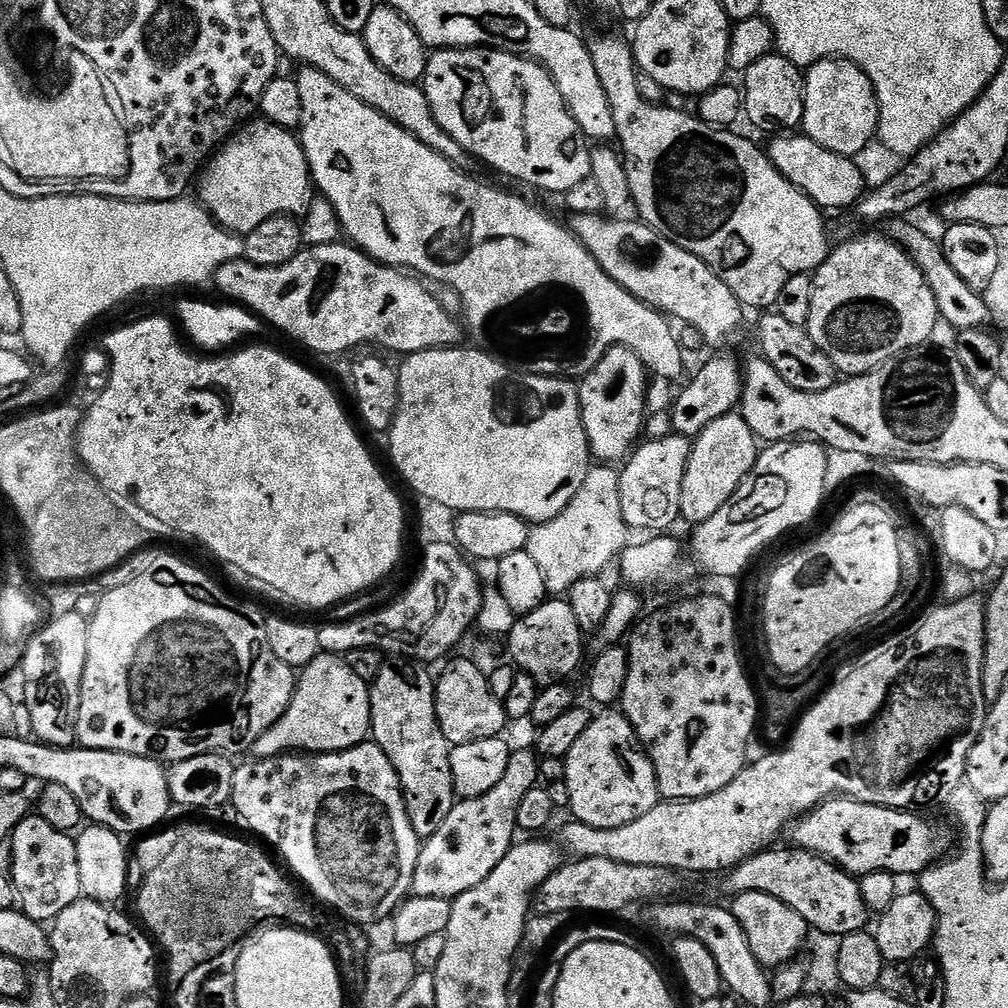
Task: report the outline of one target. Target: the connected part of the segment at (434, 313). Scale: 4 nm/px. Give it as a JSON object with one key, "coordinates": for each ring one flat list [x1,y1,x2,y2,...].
{"coordinates":[[348,242,313,244,301,248,290,262,282,266,263,268,246,259,226,262,214,277,214,285,233,305,255,313,265,325,273,324,292,340,297,340,312,352,336,356,348,352,359,344,381,344,392,352,411,354,431,348,451,348,459,345,462,324,456,320,423,288,415,275,379,263]]}

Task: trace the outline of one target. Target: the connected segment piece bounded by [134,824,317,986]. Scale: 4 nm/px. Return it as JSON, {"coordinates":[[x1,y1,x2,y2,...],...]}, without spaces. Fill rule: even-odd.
{"coordinates":[[200,824,167,828,145,835,141,839,144,841,134,848,134,860,140,863,140,872,144,875,140,880,140,893,136,896,139,923,158,945,163,959,164,956,168,959,168,980,172,986,180,984,198,966,247,941,257,929,269,922,283,922,310,933,317,931,316,916,308,909,307,902,296,893,297,885,287,875,284,877,280,873,281,865,275,859,272,861,262,849,255,848,248,840,239,840,236,836,203,828]]}

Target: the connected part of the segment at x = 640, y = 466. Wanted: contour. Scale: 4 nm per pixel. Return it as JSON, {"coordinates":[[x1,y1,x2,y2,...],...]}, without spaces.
{"coordinates":[[673,434,657,440,645,439,628,457,619,473,622,518,626,518,629,529,641,528,644,534,664,534,675,520,681,519,682,478,691,453,692,440]]}

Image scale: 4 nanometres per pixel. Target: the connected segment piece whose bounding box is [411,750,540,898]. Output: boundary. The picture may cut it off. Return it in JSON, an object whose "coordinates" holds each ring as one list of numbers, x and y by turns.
{"coordinates":[[532,750,513,751,506,774,502,774,502,782,478,798,460,800,454,810,450,810,446,822,442,822,438,834,421,843,411,895,455,898,466,894,466,890,474,890,478,882,486,882,486,878,490,878,490,870,494,870,494,866,498,866,498,862,502,862,502,858,506,858,512,849,518,836,518,805,525,794,530,794,530,790,537,787,539,780,540,760,537,753]]}

